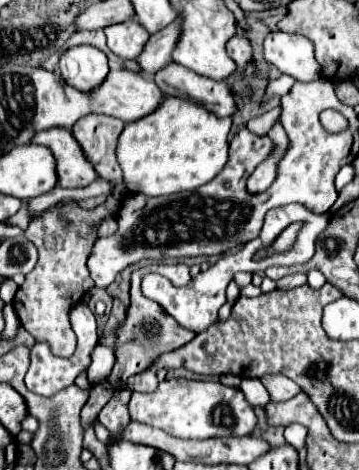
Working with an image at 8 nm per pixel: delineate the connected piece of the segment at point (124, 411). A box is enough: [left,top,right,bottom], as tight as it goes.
[98,388,132,432]

